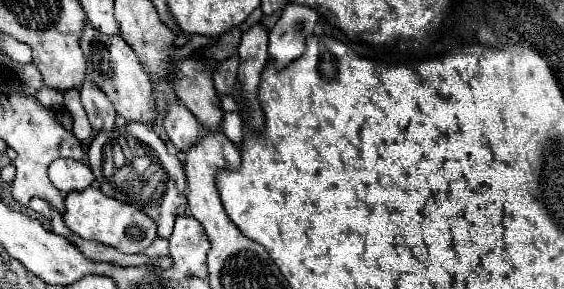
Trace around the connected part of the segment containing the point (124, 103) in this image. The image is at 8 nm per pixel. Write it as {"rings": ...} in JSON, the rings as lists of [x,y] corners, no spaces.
{"rings":[[[86,26],[80,46],[86,56],[88,78],[108,96],[108,100],[114,104],[116,114],[122,116],[126,122],[154,124],[158,118],[158,112],[156,112],[152,82],[148,80],[148,74],[144,72],[138,56],[122,40],[122,36],[106,36],[96,32],[92,26]]]}

